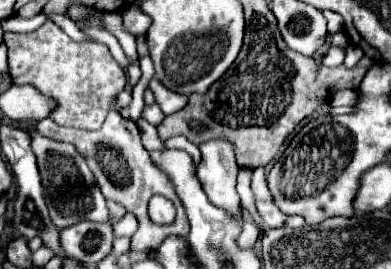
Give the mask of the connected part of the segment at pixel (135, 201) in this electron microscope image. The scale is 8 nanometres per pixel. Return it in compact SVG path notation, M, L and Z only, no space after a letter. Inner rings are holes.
M111 110L107 114L105 124L95 132L57 126L51 118L39 120L35 124L35 130L47 138L73 144L77 148L77 152L85 158L91 172L95 174L95 180L97 180L103 196L107 200L121 202L129 212L133 212L139 218L139 230L131 238L131 250L157 250L167 236L171 236L171 234L187 236L189 234L189 220L185 218L185 208L181 206L181 200L177 198L177 192L173 190L173 182L169 182L169 178L165 178L165 172L151 160L149 152L143 148L137 122L125 120L119 112ZM155 194L161 194L161 196L173 200L173 204L177 208L177 218L173 224L161 226L161 224L151 222L151 218L147 214L147 202Z

